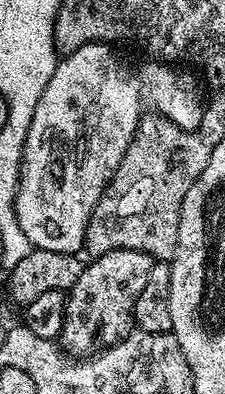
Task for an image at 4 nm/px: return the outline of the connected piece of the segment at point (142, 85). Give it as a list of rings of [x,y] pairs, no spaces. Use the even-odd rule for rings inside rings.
[[[93,42],[83,44],[78,50],[67,53],[57,63],[42,98],[38,98],[38,107],[30,122],[30,134],[22,150],[20,181],[16,195],[16,213],[19,225],[30,238],[33,248],[58,250],[59,252],[79,253],[84,247],[86,226],[90,214],[102,198],[106,186],[114,178],[126,150],[140,125],[141,116],[145,115],[144,104],[152,103],[157,113],[169,124],[176,124],[184,132],[194,132],[200,127],[206,107],[202,88],[188,72],[179,72],[179,67],[168,62],[148,62],[140,69],[123,64],[116,57],[111,43]]]

